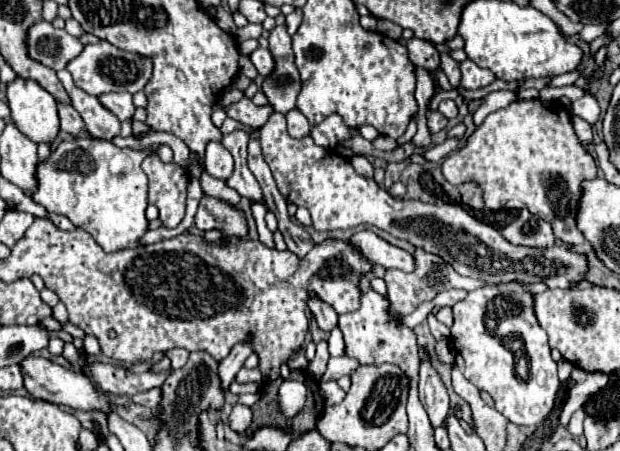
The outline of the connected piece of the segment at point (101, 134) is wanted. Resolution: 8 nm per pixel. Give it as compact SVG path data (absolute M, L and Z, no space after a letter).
M59 70L57 76L59 76L61 84L65 86L69 98L71 98L73 108L81 114L85 128L87 128L91 138L111 142L115 136L119 136L121 128L119 128L119 120L115 114L111 114L95 96L89 96L87 92L75 88L71 74L67 70Z

